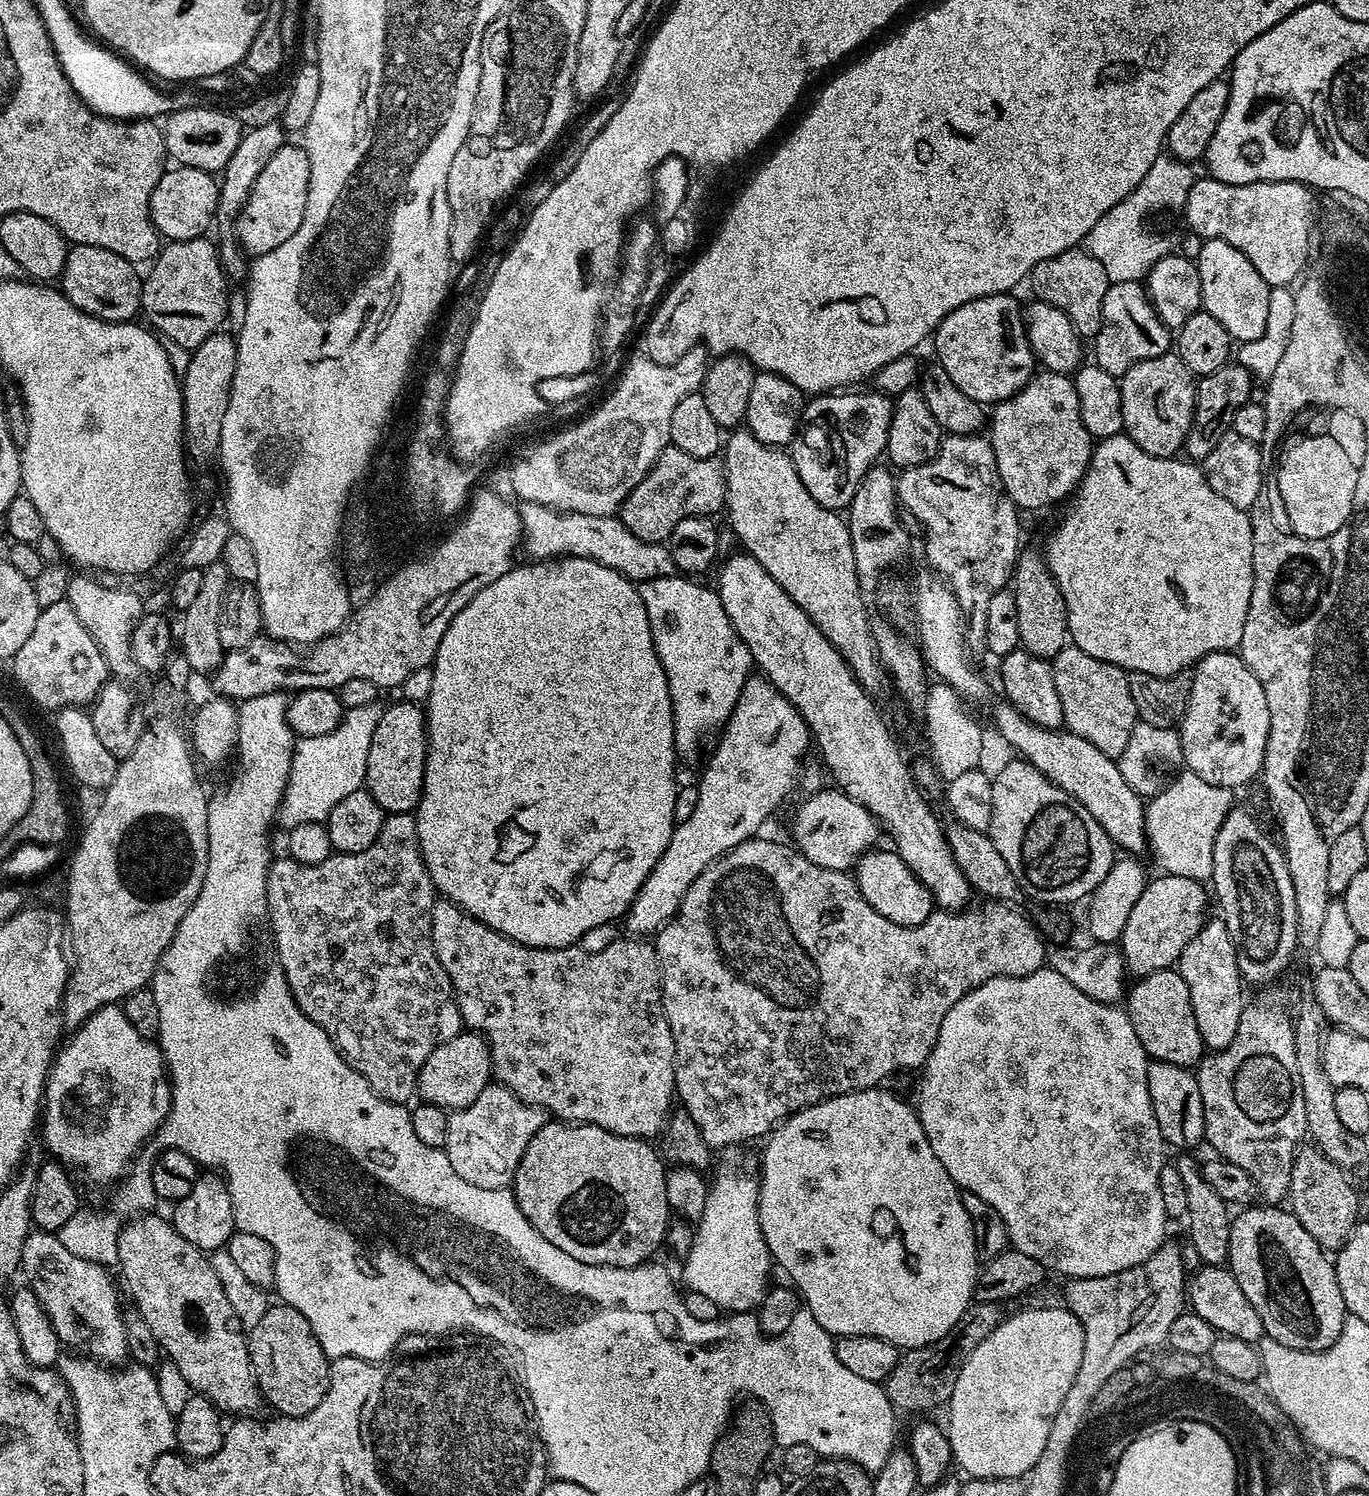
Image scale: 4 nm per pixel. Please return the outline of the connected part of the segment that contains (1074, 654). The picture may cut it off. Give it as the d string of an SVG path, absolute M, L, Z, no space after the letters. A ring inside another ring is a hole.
M1075 646L1063 648L1058 655L1052 657L1050 663L1054 687L1062 702L1063 727L1078 734L1078 738L1086 738L1086 742L1098 746L1102 754L1119 757L1126 750L1131 731L1138 721L1134 698L1130 698L1128 673Z

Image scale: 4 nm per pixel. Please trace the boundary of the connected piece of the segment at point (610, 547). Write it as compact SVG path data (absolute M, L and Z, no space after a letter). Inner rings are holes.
M521 503L518 508L522 529L522 544L528 547L529 557L536 560L577 556L610 566L618 574L633 582L653 580L659 576L673 575L672 555L664 544L642 542L630 534L619 515L599 516L598 514L574 514L558 512L541 504Z

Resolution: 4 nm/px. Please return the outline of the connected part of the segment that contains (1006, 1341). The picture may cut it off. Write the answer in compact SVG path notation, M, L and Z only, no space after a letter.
M1063 1306L1057 1308L1028 1308L1017 1316L1001 1319L1000 1325L968 1355L954 1382L954 1394L948 1399L946 1431L952 1447L952 1459L977 1480L994 1478L1024 1478L1031 1472L1046 1447L1046 1434L1074 1374L1078 1374L1078 1362L1082 1362L1084 1335L1078 1318Z

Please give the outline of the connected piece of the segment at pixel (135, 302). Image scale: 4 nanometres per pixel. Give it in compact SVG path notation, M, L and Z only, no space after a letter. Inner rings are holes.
M71 245L66 254L66 266L58 281L66 299L80 310L115 324L137 319L140 307L142 276L137 265L130 263L122 254L102 250L102 246Z

